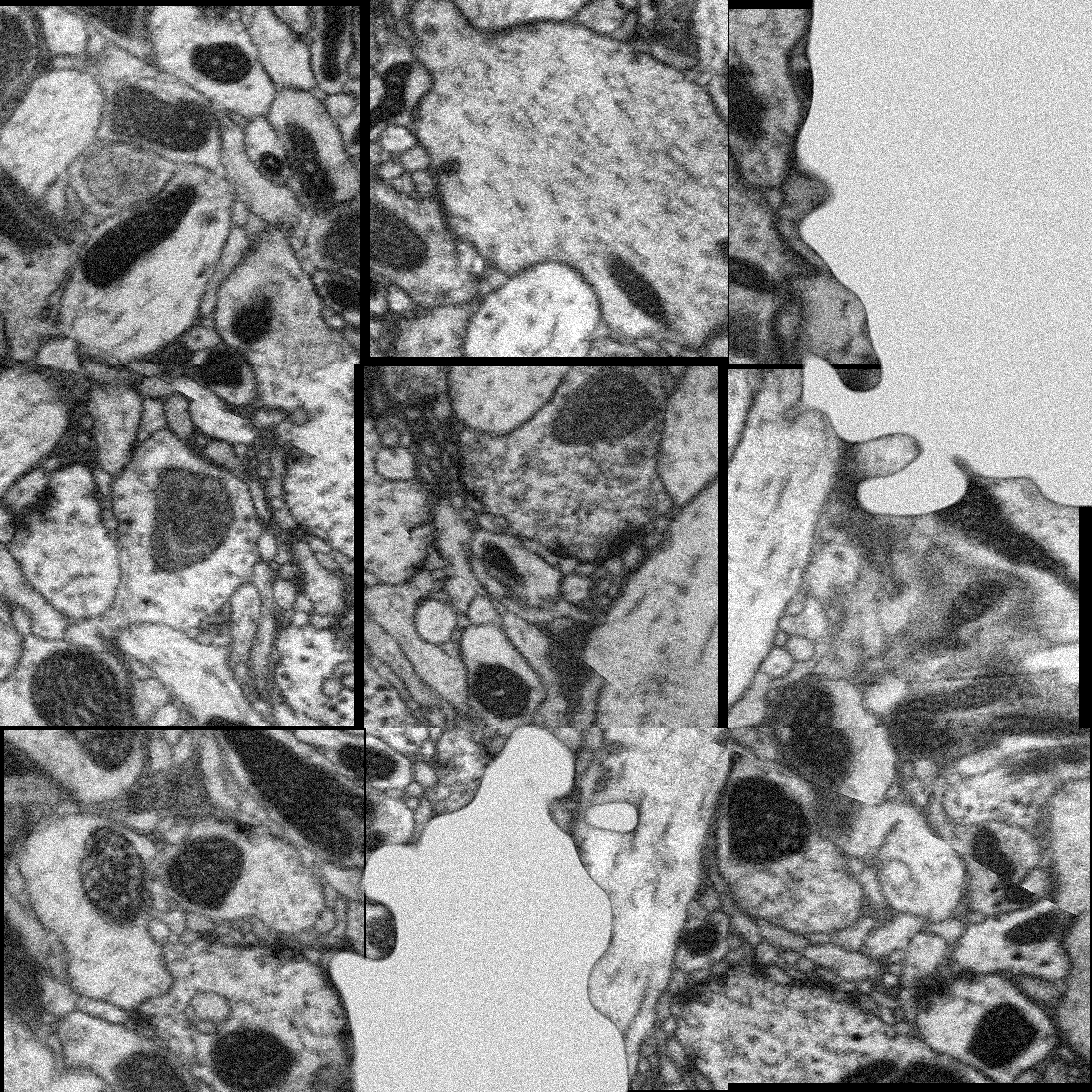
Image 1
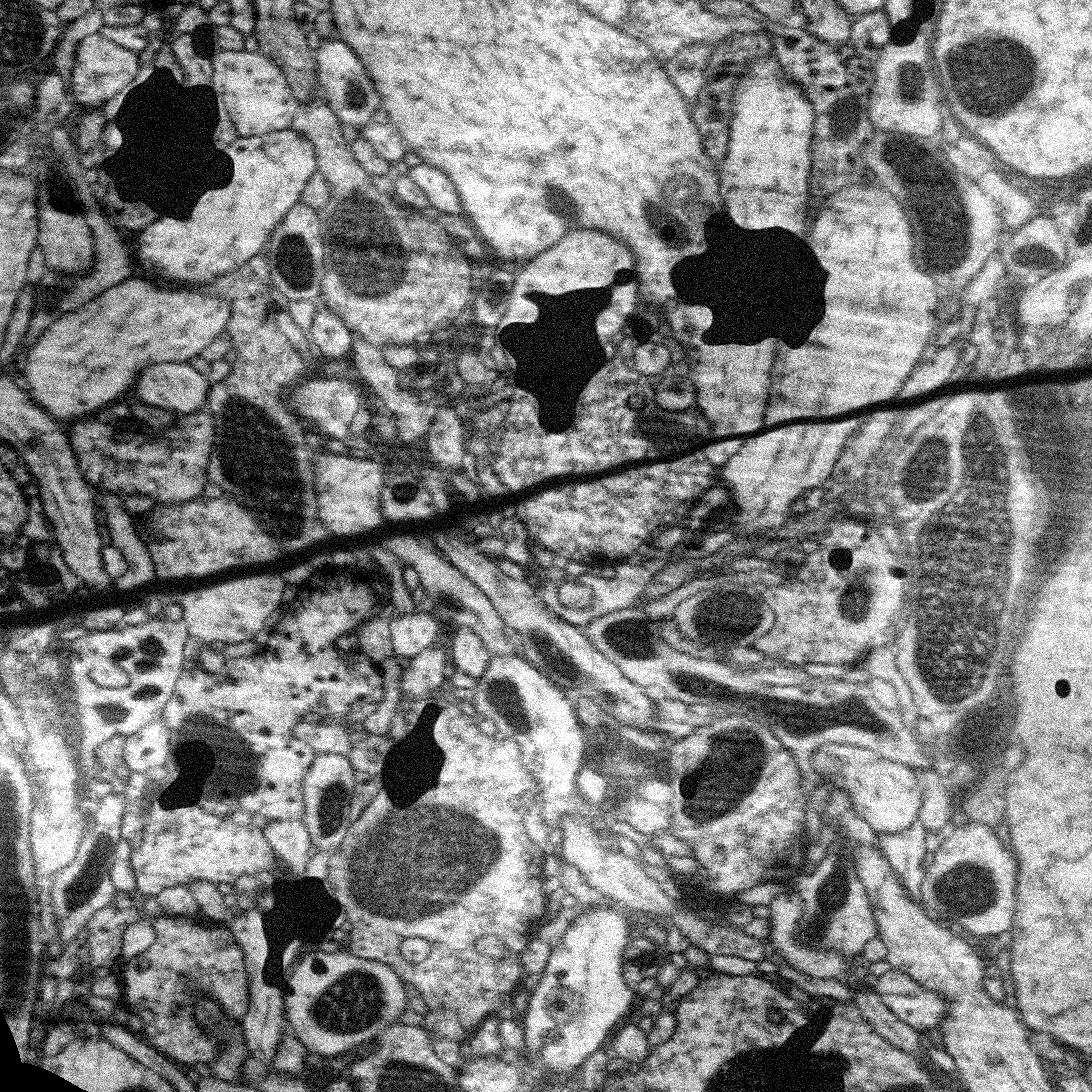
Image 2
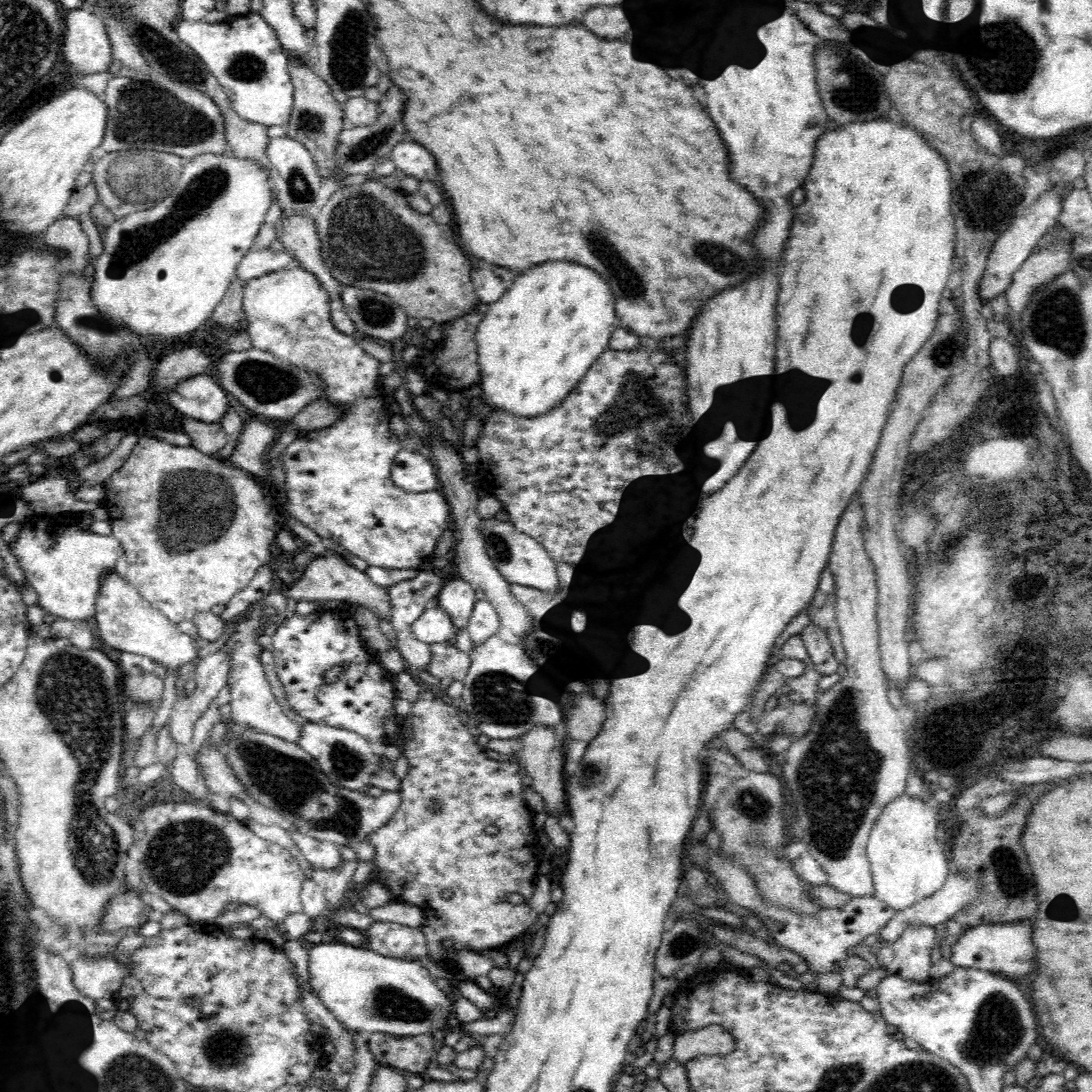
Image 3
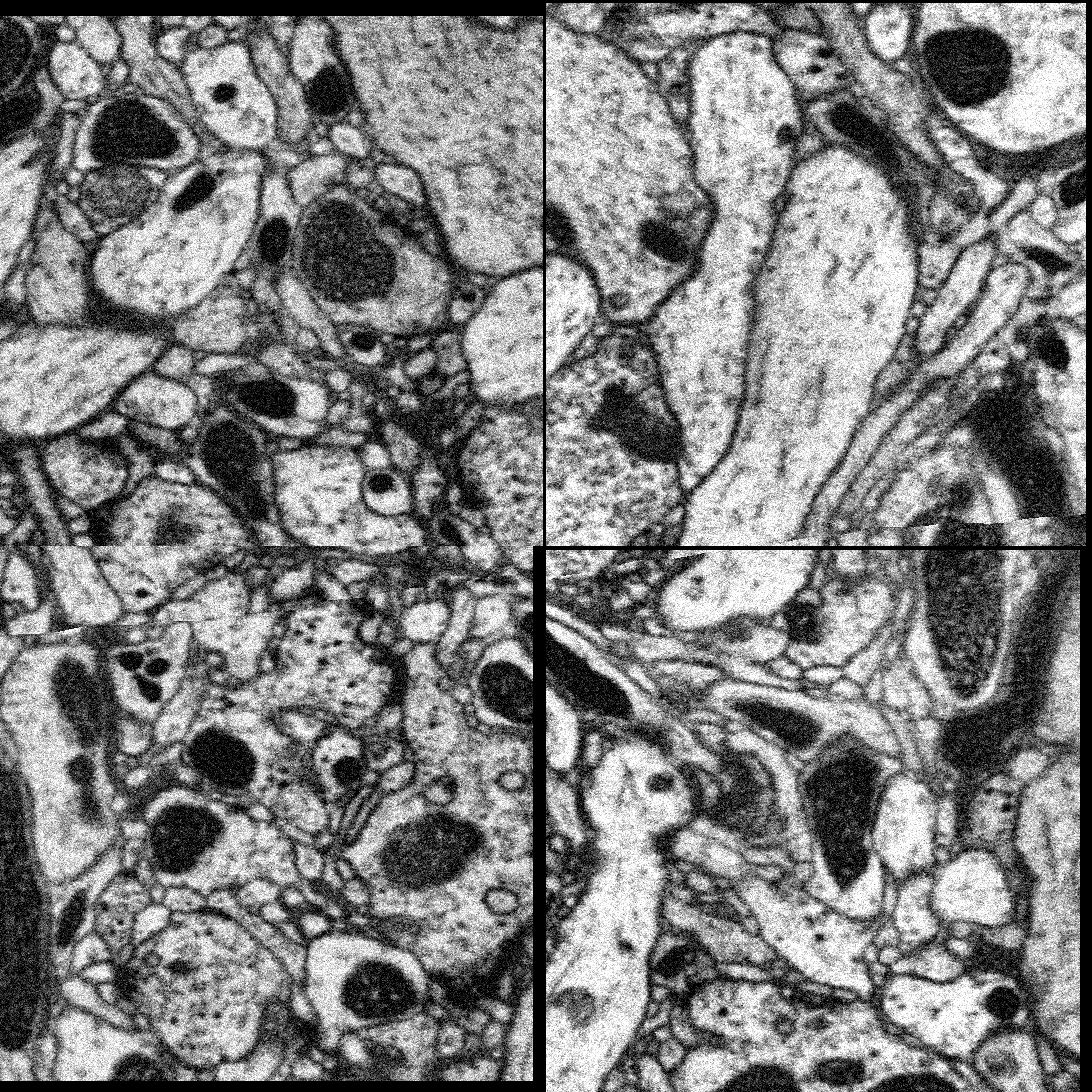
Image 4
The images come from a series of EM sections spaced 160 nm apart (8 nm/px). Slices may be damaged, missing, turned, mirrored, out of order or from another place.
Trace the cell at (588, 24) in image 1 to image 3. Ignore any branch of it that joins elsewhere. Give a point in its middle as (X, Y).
(612, 23)

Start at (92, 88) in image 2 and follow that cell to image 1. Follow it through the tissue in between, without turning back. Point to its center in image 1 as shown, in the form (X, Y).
(65, 35)

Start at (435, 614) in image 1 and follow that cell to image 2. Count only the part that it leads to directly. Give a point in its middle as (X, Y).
(410, 634)

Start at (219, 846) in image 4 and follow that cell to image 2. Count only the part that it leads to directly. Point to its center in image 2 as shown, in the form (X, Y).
(184, 843)

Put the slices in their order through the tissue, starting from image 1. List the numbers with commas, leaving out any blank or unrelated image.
1, 3, 4, 2

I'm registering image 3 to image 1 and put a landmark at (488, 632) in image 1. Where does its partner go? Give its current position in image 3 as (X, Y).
(487, 624)

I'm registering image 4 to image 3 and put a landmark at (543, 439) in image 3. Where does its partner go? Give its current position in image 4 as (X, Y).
(521, 457)

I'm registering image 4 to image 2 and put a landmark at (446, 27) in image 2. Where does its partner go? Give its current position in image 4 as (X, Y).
(422, 38)

